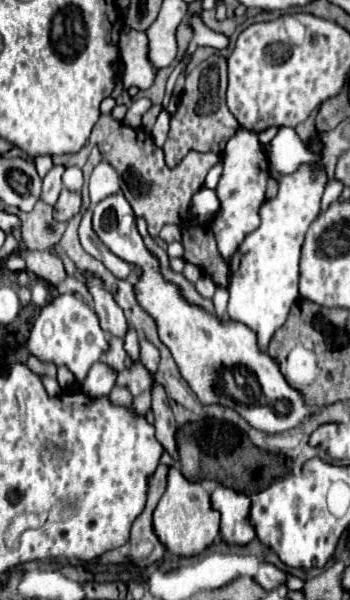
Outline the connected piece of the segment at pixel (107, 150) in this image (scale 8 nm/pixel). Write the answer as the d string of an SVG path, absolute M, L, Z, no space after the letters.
M101 116L91 132L89 144L77 154L63 156L63 164L65 166L71 166L71 164L83 166L87 160L87 148L91 148L91 140L95 140L103 158L117 170L119 184L121 184L125 198L133 206L133 212L147 220L147 228L153 238L157 238L159 230L165 224L187 224L191 196L203 186L203 180L205 180L209 168L221 160L221 156L213 154L213 152L209 152L209 154L189 152L175 168L169 168L165 164L163 150L155 146L155 140L151 134L147 134L145 130L139 130L139 128L133 130L133 128L125 126L123 122L117 122L111 116Z

